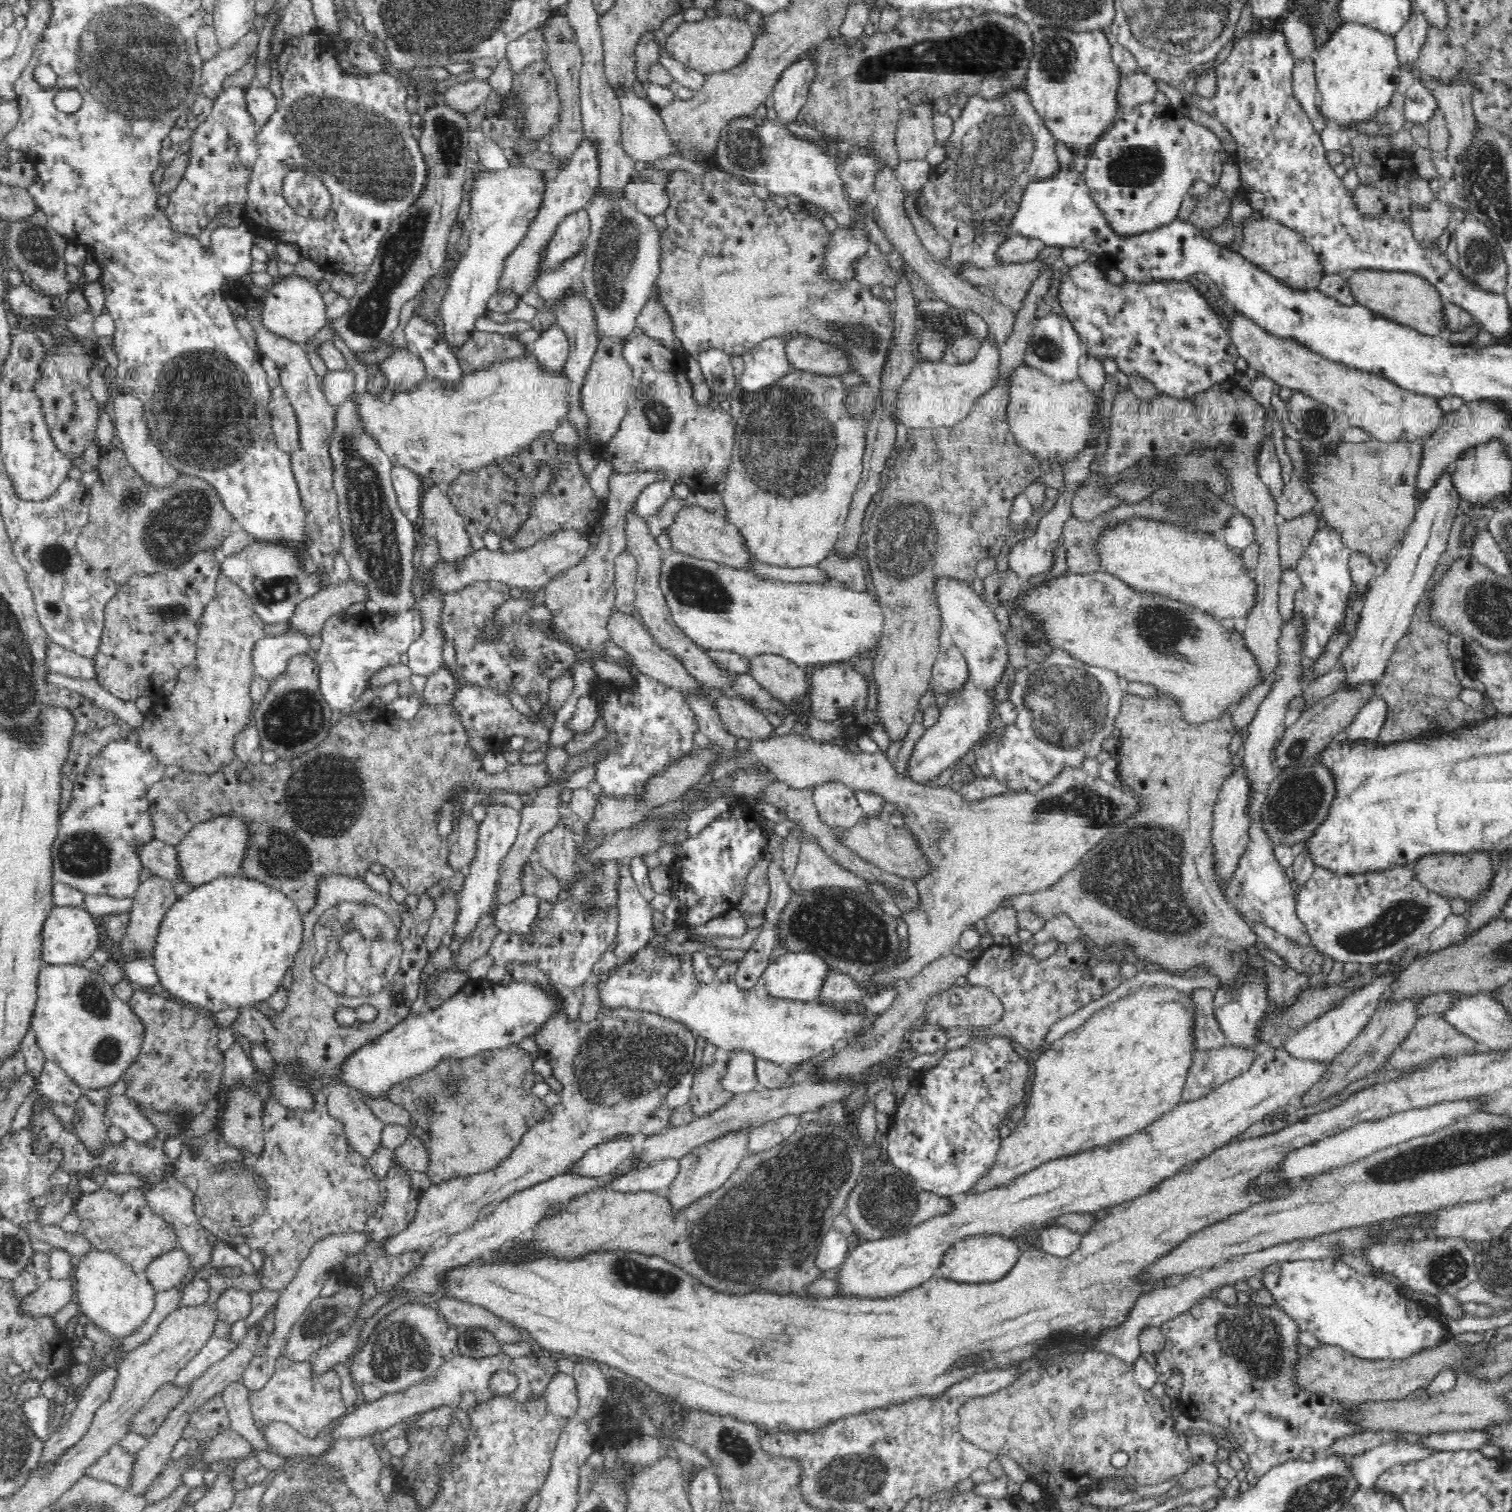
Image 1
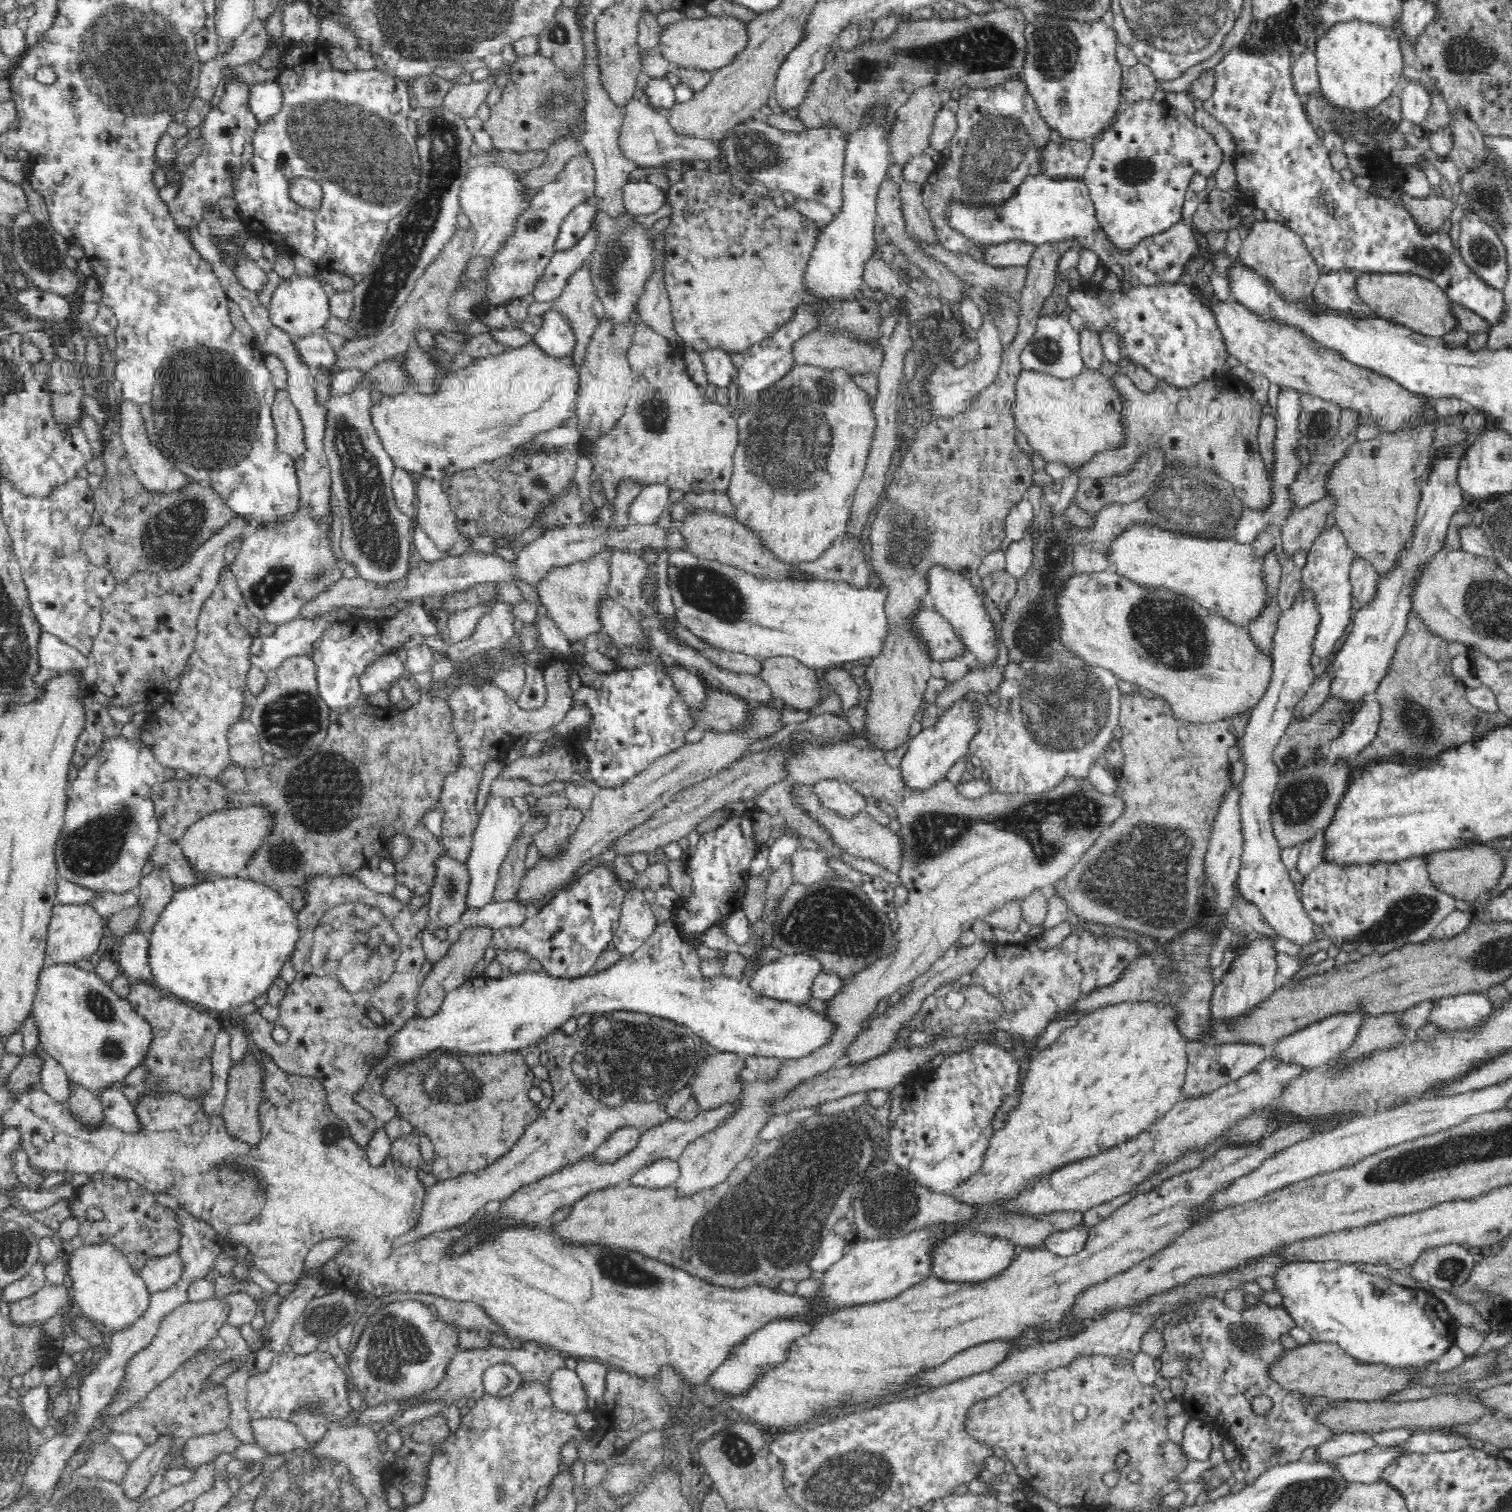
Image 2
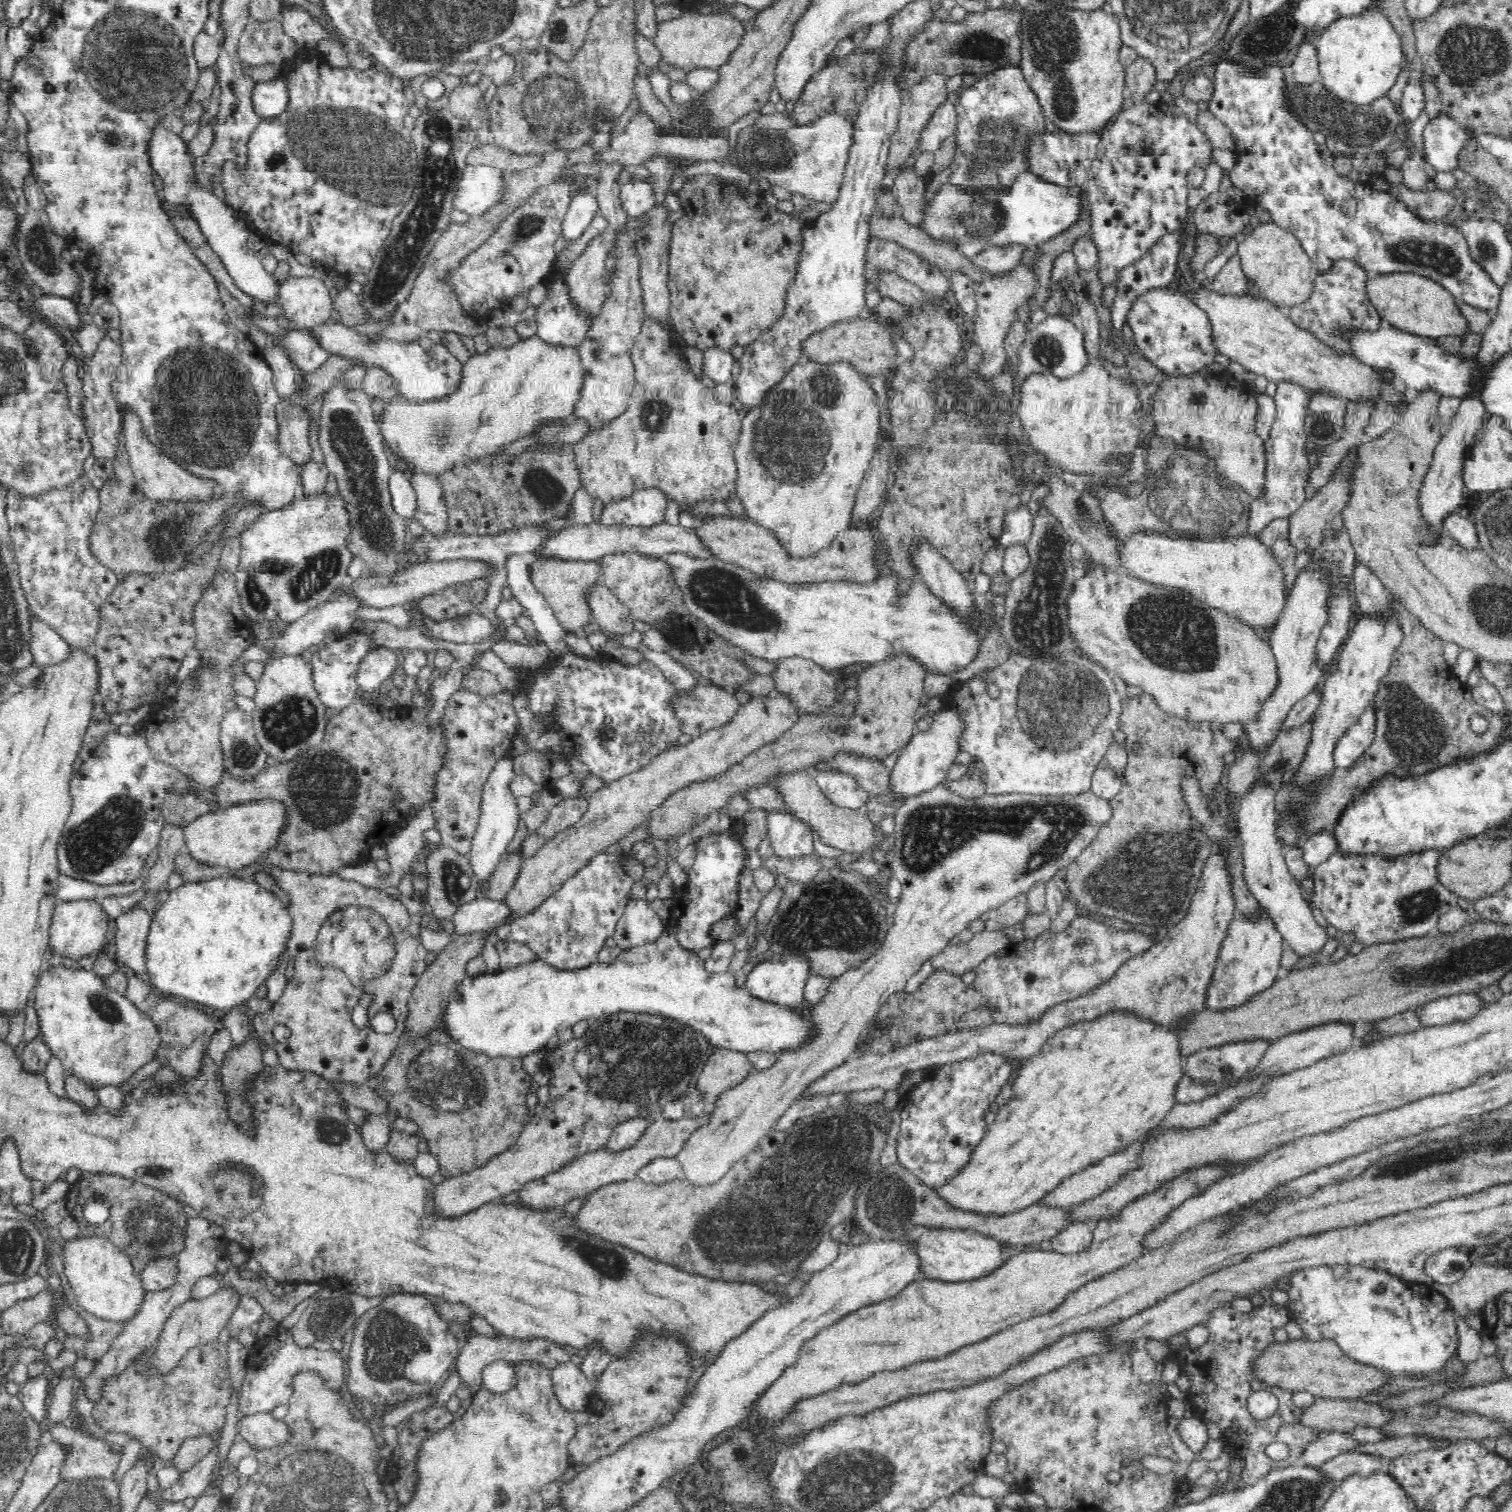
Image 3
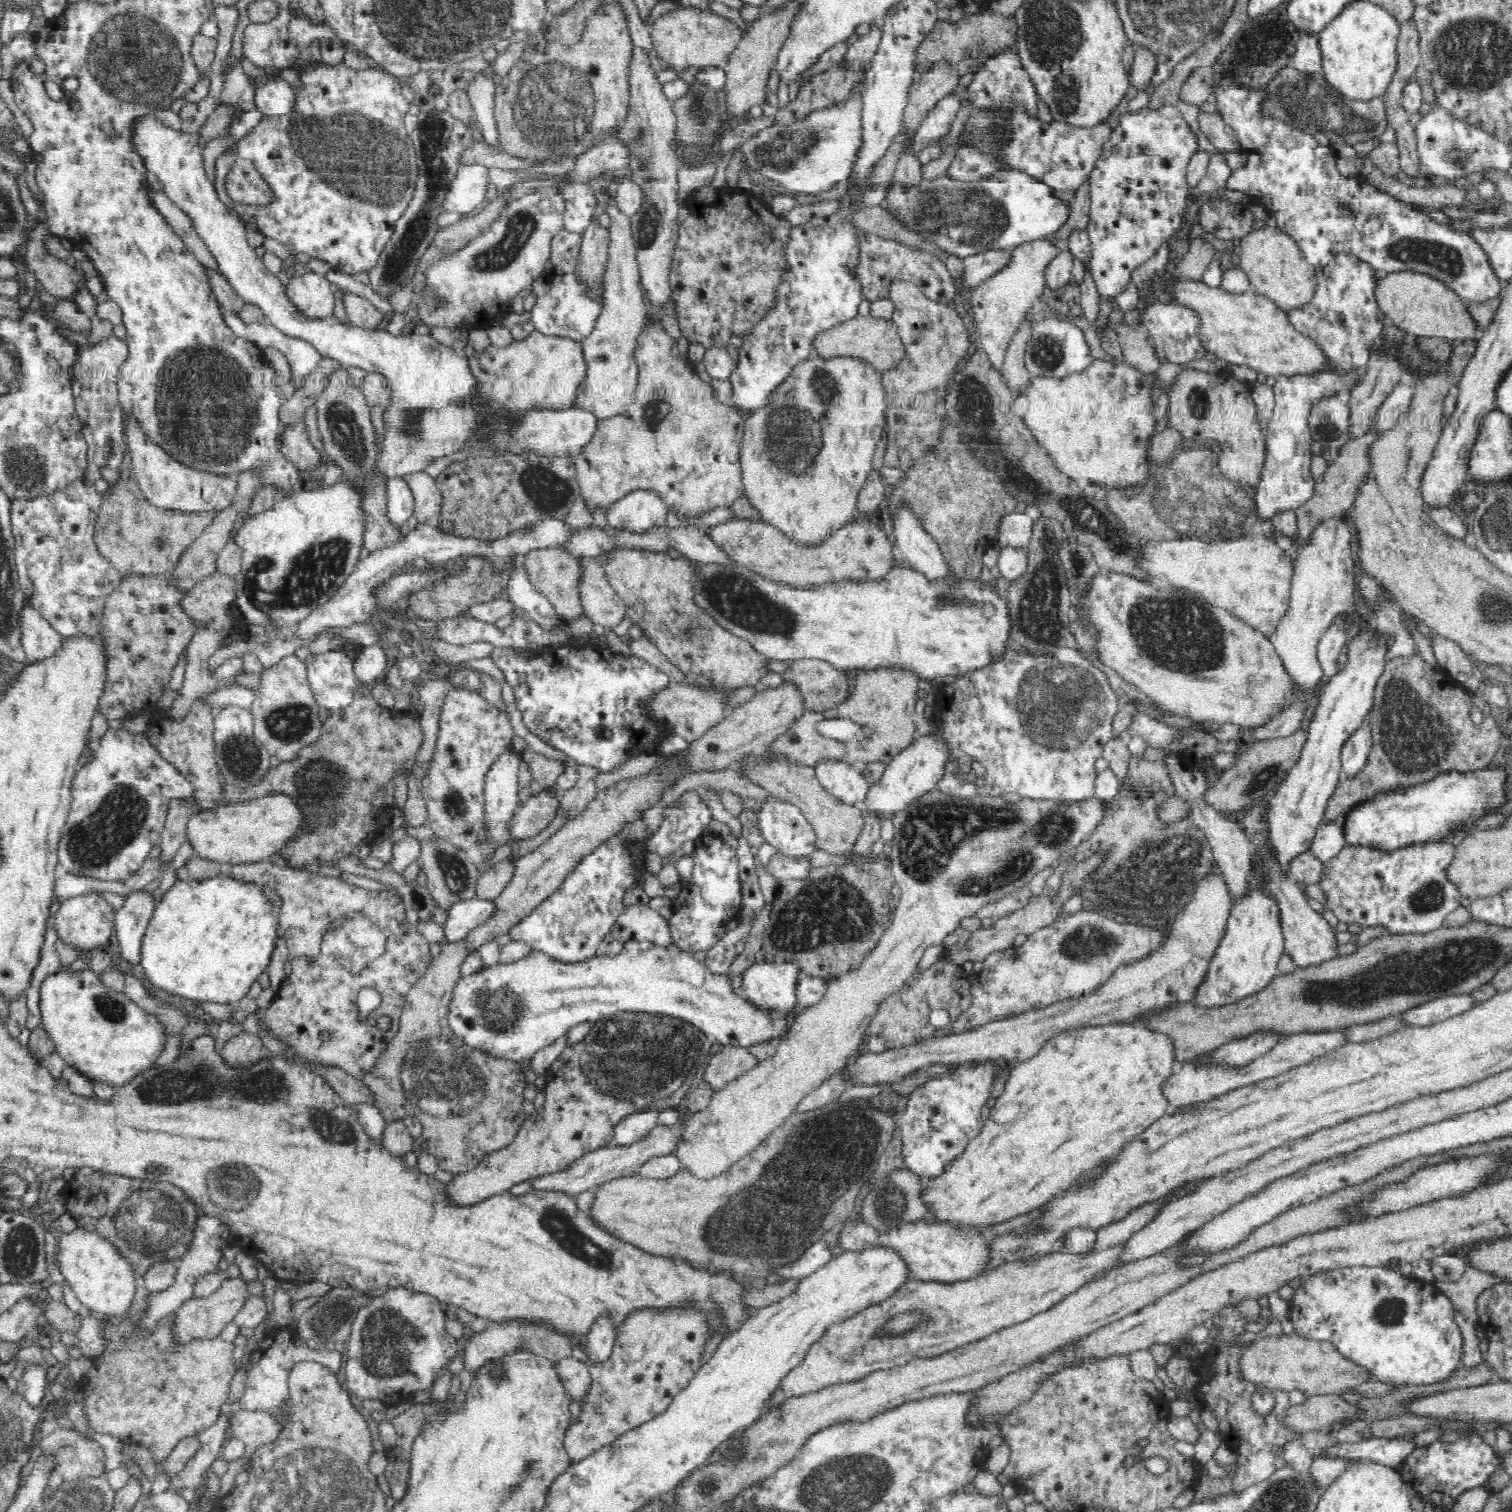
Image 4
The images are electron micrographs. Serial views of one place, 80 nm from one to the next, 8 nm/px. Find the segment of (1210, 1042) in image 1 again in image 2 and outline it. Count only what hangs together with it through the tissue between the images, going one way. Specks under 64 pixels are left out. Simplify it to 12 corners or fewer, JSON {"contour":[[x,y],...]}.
{"contour":[[1240,787],[1212,825],[1199,914],[1118,980],[1054,1016],[1122,1003],[1173,1008],[1202,1040],[1214,990],[1210,955],[1228,924],[1241,867]]}

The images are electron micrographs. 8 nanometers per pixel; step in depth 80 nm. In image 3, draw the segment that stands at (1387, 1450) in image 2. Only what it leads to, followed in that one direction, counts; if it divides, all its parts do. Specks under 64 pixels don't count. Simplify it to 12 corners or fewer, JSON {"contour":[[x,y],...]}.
{"contour":[[1338,1454],[1317,1467],[1327,1480],[1378,1472],[1380,1456]]}

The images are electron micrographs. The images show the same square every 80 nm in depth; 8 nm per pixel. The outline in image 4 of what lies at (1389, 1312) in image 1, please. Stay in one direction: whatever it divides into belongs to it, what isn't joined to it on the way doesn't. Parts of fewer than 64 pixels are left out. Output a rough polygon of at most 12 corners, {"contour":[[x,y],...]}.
{"contour":[[1394,1267],[1304,1276],[1294,1332],[1370,1382],[1450,1380],[1453,1304]]}

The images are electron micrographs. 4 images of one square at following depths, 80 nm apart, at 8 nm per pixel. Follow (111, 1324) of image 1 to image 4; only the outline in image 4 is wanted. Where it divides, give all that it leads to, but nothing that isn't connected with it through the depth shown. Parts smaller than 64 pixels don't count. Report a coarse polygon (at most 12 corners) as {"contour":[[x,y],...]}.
{"contour":[[92,1227],[59,1238],[59,1271],[83,1306],[126,1312],[129,1260]]}

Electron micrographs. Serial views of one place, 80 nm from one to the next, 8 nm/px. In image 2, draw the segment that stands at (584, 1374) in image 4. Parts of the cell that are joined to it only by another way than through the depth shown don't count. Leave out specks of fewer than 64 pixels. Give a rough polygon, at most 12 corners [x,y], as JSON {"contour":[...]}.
{"contour":[[576,1369],[554,1370],[548,1382],[555,1408],[572,1416],[589,1408]]}

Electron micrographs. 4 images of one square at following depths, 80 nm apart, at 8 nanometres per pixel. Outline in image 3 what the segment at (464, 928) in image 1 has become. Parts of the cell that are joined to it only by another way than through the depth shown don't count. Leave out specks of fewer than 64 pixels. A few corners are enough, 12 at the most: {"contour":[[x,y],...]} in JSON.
{"contour":[[499,758],[483,786],[478,830],[467,854],[480,879],[507,857],[521,814],[518,772]]}

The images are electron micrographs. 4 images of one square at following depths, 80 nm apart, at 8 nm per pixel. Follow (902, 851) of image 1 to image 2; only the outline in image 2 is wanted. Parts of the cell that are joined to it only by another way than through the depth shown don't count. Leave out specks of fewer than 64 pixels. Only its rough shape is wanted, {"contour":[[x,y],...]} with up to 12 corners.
{"contour":[[789,782],[793,805],[843,852],[897,874],[897,833],[868,812],[826,807],[814,784]]}

